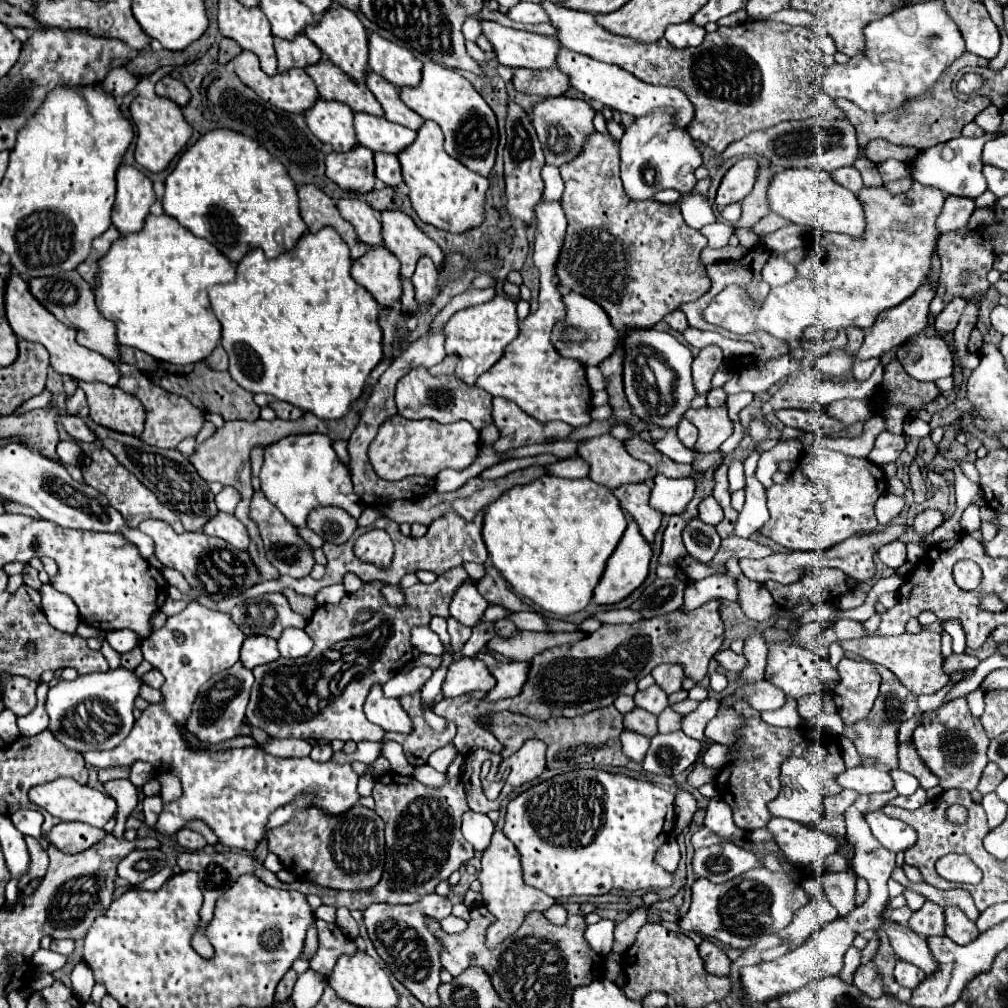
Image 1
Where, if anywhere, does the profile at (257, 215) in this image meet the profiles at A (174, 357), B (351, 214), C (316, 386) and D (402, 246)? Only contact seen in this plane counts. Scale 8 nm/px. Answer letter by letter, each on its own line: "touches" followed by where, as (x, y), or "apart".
A: touches (201, 237)
B: apart
C: touches (265, 254)
D: apart

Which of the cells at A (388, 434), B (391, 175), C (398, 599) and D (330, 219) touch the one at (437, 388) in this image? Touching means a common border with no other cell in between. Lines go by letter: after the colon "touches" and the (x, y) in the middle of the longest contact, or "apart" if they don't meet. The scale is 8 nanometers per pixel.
A: touches (439, 421)
B: apart
C: apart
D: apart

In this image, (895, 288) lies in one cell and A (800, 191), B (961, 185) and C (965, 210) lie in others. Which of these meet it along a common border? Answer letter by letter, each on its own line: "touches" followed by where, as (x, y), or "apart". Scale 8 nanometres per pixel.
A: touches (864, 222)
B: touches (929, 185)
C: touches (939, 215)

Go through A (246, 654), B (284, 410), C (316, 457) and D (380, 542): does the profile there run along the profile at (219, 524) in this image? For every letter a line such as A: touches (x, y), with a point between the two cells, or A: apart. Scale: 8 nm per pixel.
A: apart
B: apart
C: apart
D: apart

